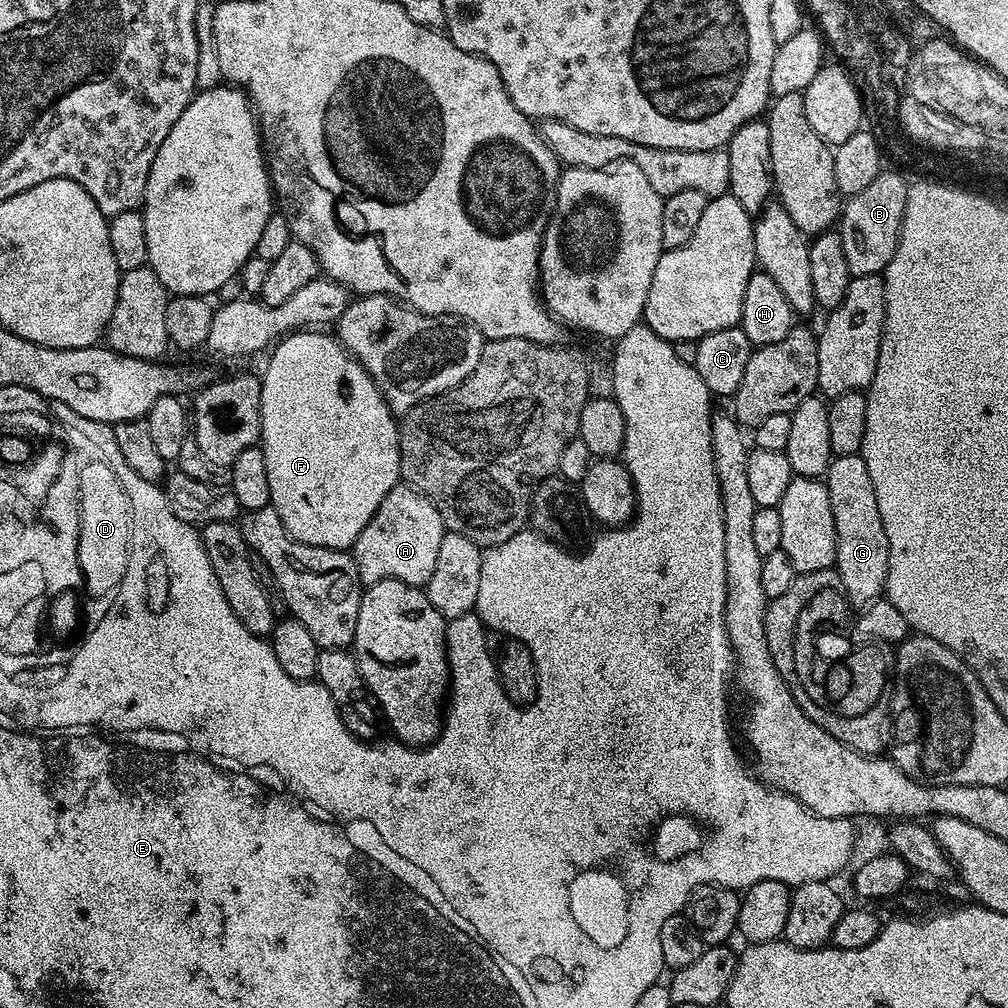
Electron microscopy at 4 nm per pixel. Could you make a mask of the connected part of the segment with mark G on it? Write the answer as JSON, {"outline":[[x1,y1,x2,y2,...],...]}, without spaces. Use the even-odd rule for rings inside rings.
{"outline":[[857,454,835,457,828,467,826,483,836,531,834,570,842,578,849,605,859,610,872,600,881,599,888,583,888,543,886,530,882,530,882,514,878,514,878,498,874,498,874,482,870,482,866,462]]}

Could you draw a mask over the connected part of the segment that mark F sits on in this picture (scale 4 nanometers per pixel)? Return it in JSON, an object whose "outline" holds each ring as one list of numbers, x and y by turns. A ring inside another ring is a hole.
{"outline":[[301,330,293,332,281,339,271,349,272,357,268,365,262,371,262,383,260,386,260,439,259,447,264,449,266,458,266,478,270,481,270,507,276,511,278,518,282,518,284,528,293,540,318,546,319,548,351,549,353,542,366,530,366,522,374,518,378,506,382,506,382,498,394,490,396,484,401,483,400,475,400,430,397,417,384,400,384,395,378,390,378,386,370,378,366,369,358,363,355,356,344,349,344,345,336,339,335,335,328,336,324,330]]}

